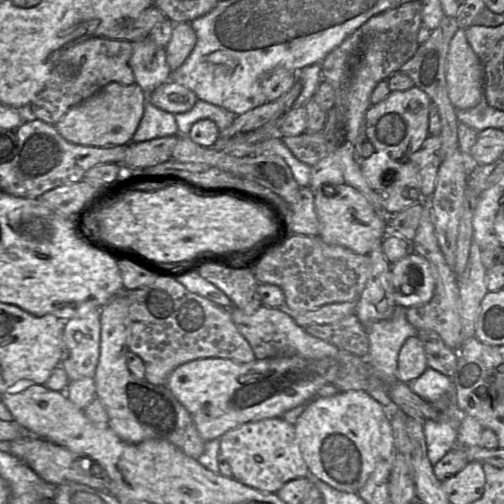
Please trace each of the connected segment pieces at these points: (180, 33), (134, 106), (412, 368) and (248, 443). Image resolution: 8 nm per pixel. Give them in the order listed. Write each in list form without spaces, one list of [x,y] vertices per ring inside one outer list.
[[[187,22],[174,24],[171,39],[165,47],[167,63],[171,71],[176,70],[187,59],[197,41],[197,36]]]
[[[111,82],[92,97],[70,108],[55,124],[55,128],[73,144],[95,147],[128,145],[143,116],[146,98],[147,93],[135,82],[130,85]]]
[[[417,335],[409,337],[399,351],[397,379],[408,384],[418,378],[427,367],[426,355],[420,338]]]
[[[282,418],[248,422],[227,431],[220,437],[219,453],[230,465],[235,480],[262,492],[276,493],[285,483],[309,475],[294,426]]]

